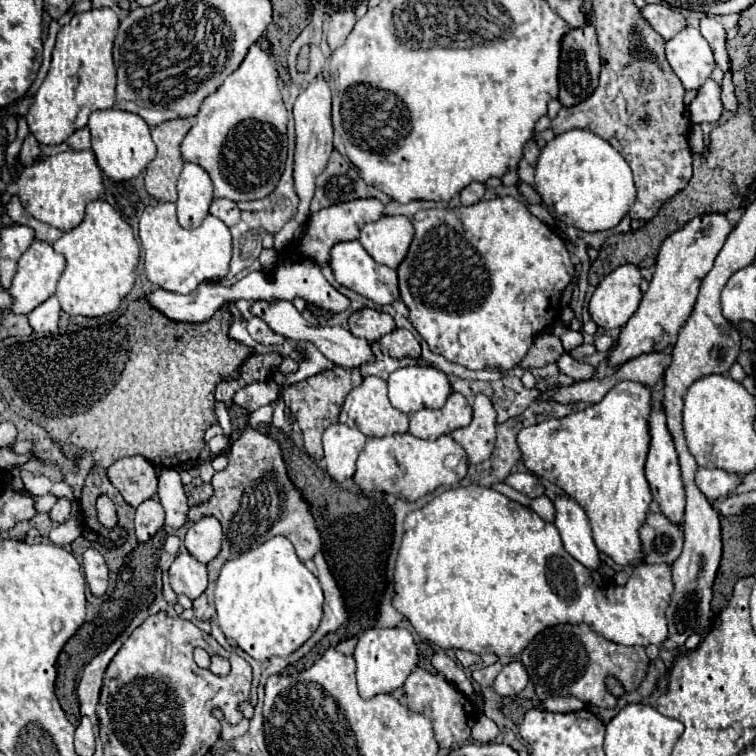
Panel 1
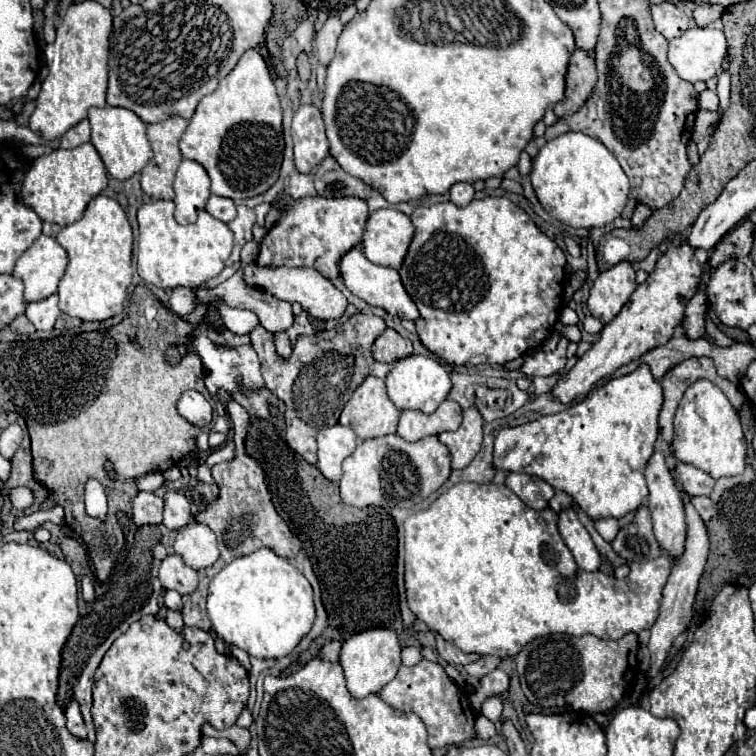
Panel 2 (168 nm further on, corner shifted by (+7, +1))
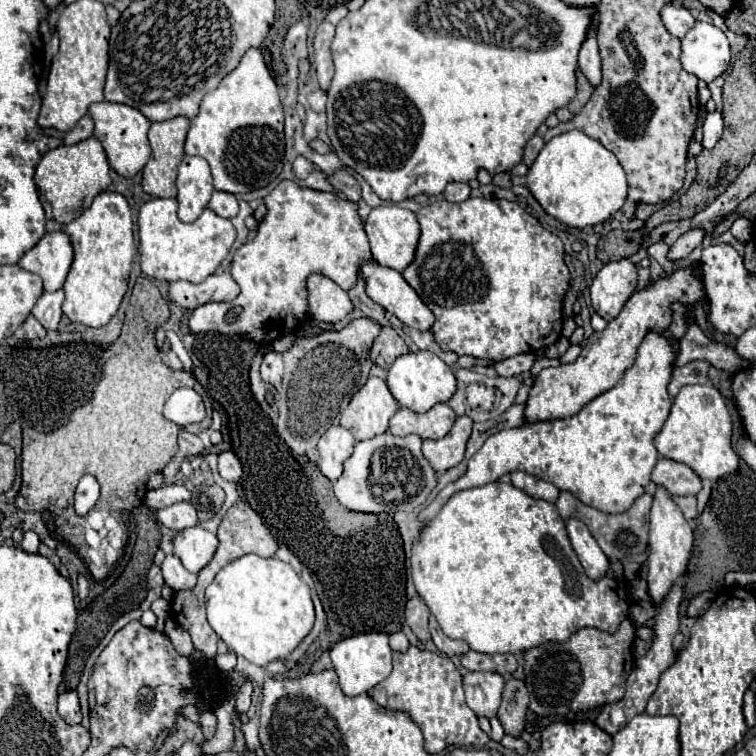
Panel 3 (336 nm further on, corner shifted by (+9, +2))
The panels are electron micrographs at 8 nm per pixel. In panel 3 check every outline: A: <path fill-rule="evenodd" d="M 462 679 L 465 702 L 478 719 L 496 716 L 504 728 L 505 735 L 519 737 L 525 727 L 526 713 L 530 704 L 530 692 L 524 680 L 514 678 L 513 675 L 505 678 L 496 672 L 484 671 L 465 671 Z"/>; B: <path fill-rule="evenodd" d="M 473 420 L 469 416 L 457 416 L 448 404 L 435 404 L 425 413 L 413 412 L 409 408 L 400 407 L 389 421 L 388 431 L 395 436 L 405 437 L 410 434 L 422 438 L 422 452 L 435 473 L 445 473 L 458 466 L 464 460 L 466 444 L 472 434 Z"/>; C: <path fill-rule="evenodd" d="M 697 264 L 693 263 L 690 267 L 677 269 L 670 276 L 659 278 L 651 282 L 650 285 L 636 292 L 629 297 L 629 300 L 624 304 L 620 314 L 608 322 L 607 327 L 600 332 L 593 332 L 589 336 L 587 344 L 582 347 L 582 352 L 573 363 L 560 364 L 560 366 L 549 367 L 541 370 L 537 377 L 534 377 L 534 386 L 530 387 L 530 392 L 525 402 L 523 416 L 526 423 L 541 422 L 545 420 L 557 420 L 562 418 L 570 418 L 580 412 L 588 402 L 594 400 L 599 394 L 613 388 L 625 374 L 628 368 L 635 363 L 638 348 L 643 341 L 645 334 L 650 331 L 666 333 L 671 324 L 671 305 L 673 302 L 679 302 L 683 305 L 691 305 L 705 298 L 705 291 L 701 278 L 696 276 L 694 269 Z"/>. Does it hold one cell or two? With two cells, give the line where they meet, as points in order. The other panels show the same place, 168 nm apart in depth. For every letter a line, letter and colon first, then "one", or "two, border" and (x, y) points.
A: two, border (505, 678), (501, 697), (496, 715)
B: two, border (458, 417), (444, 435), (433, 440), (428, 438), (422, 441)
C: one

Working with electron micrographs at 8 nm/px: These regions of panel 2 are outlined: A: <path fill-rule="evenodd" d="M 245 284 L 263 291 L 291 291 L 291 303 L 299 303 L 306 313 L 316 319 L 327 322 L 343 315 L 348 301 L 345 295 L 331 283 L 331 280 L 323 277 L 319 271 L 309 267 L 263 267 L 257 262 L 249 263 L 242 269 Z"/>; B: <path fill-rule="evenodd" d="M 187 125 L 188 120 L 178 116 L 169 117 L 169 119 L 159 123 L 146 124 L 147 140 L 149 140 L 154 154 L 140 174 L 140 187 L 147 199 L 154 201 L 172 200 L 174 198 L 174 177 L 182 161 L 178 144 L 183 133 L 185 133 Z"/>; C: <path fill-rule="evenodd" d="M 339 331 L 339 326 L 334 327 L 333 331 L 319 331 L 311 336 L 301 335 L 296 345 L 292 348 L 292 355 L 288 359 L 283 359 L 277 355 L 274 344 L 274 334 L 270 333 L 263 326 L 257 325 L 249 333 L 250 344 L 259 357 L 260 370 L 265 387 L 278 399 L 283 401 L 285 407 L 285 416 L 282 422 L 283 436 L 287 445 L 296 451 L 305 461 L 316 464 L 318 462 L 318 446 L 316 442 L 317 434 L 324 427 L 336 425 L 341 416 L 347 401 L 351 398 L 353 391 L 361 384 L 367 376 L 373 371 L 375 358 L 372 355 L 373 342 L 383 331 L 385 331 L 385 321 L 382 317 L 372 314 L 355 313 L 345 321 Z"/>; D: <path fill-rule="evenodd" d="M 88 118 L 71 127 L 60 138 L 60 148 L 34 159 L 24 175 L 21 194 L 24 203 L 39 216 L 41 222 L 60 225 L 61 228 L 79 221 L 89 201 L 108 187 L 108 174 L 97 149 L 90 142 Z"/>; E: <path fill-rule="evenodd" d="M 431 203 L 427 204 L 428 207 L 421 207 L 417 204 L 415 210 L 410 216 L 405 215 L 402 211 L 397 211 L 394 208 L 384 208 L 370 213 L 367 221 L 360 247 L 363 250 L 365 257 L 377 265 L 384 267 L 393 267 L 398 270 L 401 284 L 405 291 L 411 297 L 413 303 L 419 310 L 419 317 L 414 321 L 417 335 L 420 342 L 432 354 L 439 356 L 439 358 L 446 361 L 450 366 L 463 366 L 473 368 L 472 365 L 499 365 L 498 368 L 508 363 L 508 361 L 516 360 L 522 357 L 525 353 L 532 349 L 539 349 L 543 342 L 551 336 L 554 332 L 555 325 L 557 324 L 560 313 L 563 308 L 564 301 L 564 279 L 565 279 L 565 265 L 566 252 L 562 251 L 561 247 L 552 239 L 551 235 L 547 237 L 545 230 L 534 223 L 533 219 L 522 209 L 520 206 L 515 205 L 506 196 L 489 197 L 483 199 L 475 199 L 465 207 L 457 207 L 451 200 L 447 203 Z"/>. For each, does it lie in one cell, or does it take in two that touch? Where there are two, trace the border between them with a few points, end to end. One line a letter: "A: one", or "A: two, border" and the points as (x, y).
A: one
B: one
C: one
D: two, border (89, 142), (84, 142), (72, 148), (60, 148)
E: two, border (410, 216), (413, 234), (399, 269)

